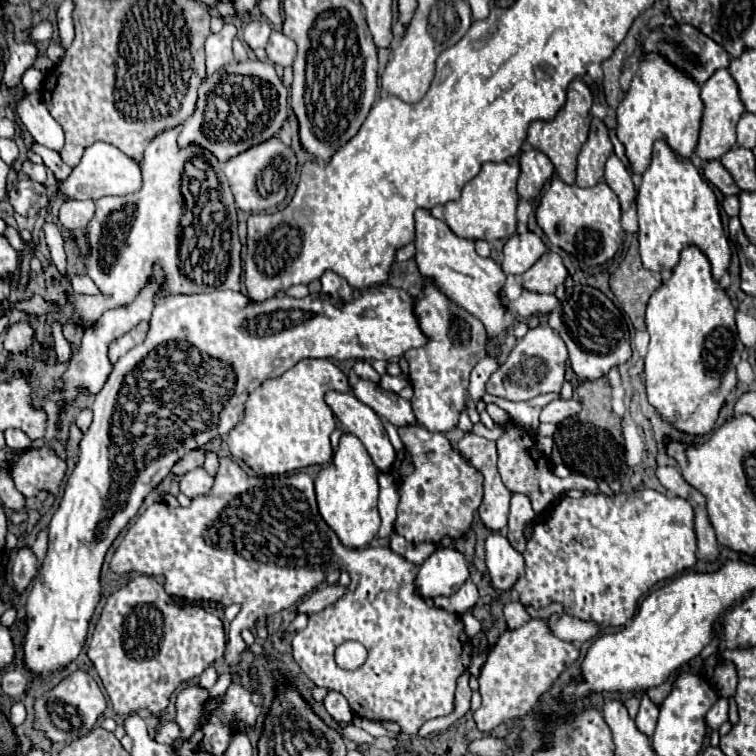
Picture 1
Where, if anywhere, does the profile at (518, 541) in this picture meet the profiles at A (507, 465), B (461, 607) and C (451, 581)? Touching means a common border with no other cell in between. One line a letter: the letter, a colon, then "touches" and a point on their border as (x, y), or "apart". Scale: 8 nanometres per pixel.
A: touches (530, 501)
B: apart
C: apart

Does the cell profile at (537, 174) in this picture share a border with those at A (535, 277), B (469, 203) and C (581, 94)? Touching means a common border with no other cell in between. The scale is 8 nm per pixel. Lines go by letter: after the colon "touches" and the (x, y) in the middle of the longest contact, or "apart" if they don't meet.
A: apart
B: touches (517, 180)
C: touches (546, 155)

